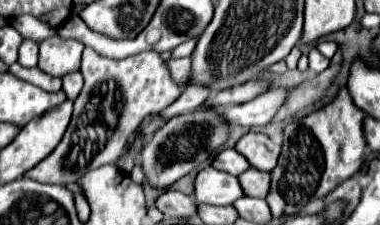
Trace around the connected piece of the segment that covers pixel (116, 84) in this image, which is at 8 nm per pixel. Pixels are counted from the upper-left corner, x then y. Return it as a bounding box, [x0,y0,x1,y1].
[23,47,181,185]

